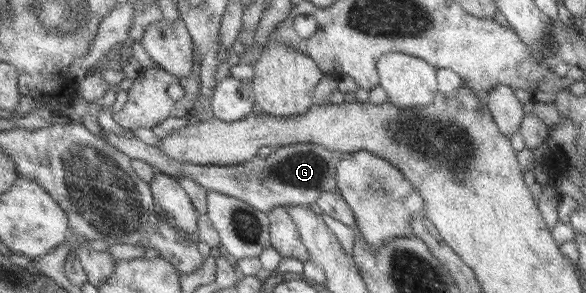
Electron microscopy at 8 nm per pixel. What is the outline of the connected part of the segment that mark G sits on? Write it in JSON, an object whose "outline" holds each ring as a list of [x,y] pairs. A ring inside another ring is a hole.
{"outline":[[[104,131],[103,138],[114,147],[118,147],[120,151],[130,155],[132,159],[149,163],[157,169],[158,173],[168,174],[175,178],[190,176],[207,190],[224,193],[224,195],[245,201],[254,209],[259,209],[264,213],[272,211],[274,207],[292,207],[292,205],[307,207],[316,201],[320,192],[331,192],[336,189],[334,172],[336,172],[336,162],[342,156],[341,153],[328,151],[316,144],[299,143],[275,148],[266,158],[256,156],[234,165],[190,165],[190,163],[178,163],[176,159],[170,159],[157,145],[148,145],[138,137],[128,138],[125,134],[116,135],[116,133]]]}

